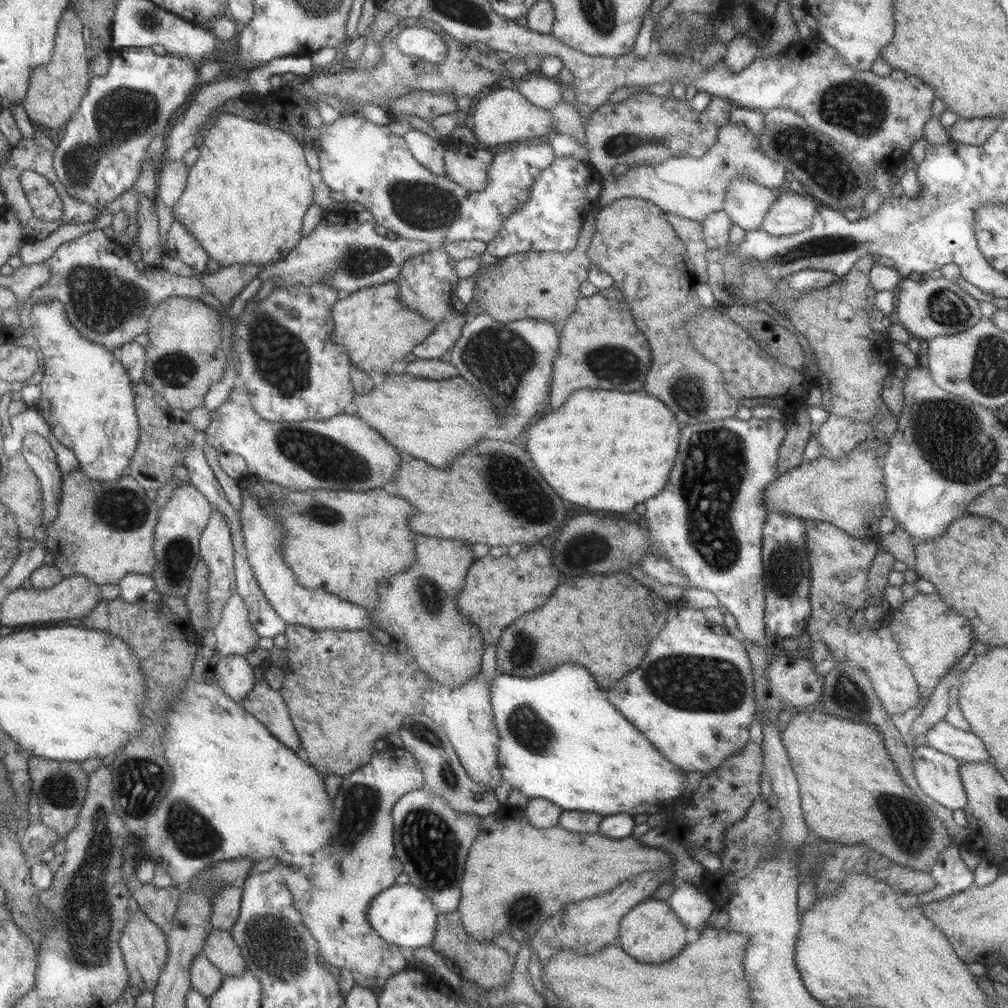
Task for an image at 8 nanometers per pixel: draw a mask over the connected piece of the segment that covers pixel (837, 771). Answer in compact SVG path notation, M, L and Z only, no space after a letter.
M816 708L799 712L792 718L786 719L788 720L787 727L784 732L781 732L781 736L791 763L791 768L796 776L800 792L800 808L802 810L804 824L808 830L811 830L820 839L833 841L840 845L865 844L867 848L871 847L874 851L886 856L899 866L909 868L913 871L930 873L933 863L937 860L941 851L951 845L951 836L947 834L947 828L945 828L943 822L938 820L937 816L933 814L933 811L929 810L929 806L924 801L919 800L913 794L913 791L901 780L889 753L886 751L885 742L879 732L867 723L855 723L833 715L825 715L823 712L817 711Z

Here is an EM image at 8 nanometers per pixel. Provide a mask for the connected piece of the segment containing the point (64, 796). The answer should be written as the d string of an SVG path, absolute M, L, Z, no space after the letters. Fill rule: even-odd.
M30 755L28 771L31 779L31 793L37 799L41 824L55 830L64 838L77 823L77 816L84 801L88 774L81 769L79 762L55 761Z

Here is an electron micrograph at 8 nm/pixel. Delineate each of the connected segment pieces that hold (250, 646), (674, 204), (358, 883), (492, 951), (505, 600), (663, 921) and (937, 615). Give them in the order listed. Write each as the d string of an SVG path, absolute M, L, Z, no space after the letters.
M235 592L225 601L222 617L214 626L217 655L242 655L258 647L257 633L251 628L244 600Z
M727 122L721 125L715 140L701 158L669 157L661 164L634 165L625 173L616 175L614 180L603 178L597 205L607 206L623 197L639 197L651 201L664 212L701 223L711 213L722 210L727 185L738 176L777 192L787 186L785 176L789 174L785 174L781 164L763 154L758 140L742 124Z
M393 750L374 751L370 761L342 777L338 791L332 799L333 827L329 846L334 859L340 864L341 883L331 890L315 890L311 883L289 867L282 868L283 881L291 893L295 908L299 911L302 923L315 938L320 957L329 965L338 969L348 969L354 978L354 985L365 987L379 994L385 980L392 974L407 968L406 952L401 948L381 941L379 935L371 928L366 917L369 901L380 890L390 887L395 878L403 872L403 866L394 855L393 826L391 810L397 800L406 792L421 789L424 778L420 766L413 756Z
M457 910L450 913L438 913L436 916L435 938L433 938L432 948L434 952L449 960L453 968L459 969L461 979L476 982L480 989L494 989L502 987L510 979L514 969L514 956L495 946L494 942L475 943L471 941L461 924L460 914Z
M537 544L523 547L515 557L493 558L488 554L475 559L467 569L464 581L456 594L457 611L478 628L484 645L495 645L506 626L525 612L531 612L547 600L557 586L559 572L550 559L549 548Z
M647 900L633 906L621 920L619 920L619 946L625 954L629 954L637 962L657 964L665 962L683 950L685 944L685 926L675 918L669 906L661 900Z
M918 592L913 598L907 599L901 608L894 612L888 627L903 660L914 676L920 698L929 697L939 680L972 646L973 634L970 622L947 607L937 592L935 594Z

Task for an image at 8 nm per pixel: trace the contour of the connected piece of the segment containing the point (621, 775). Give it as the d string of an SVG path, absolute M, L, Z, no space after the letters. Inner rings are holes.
M563 664L557 666L553 672L541 674L537 678L515 678L514 676L497 673L490 682L489 687L490 705L494 716L494 725L498 734L497 741L497 760L498 769L503 780L507 781L512 788L517 788L521 794L530 798L544 798L549 802L559 806L562 810L585 811L599 814L602 818L615 814L629 814L629 817L635 814L655 814L663 804L671 802L673 798L679 798L684 793L685 771L677 765L673 766L660 752L653 748L653 743L647 740L644 734L641 734L631 722L621 716L621 713L607 700L607 692L599 690L591 674L583 666L575 664Z

